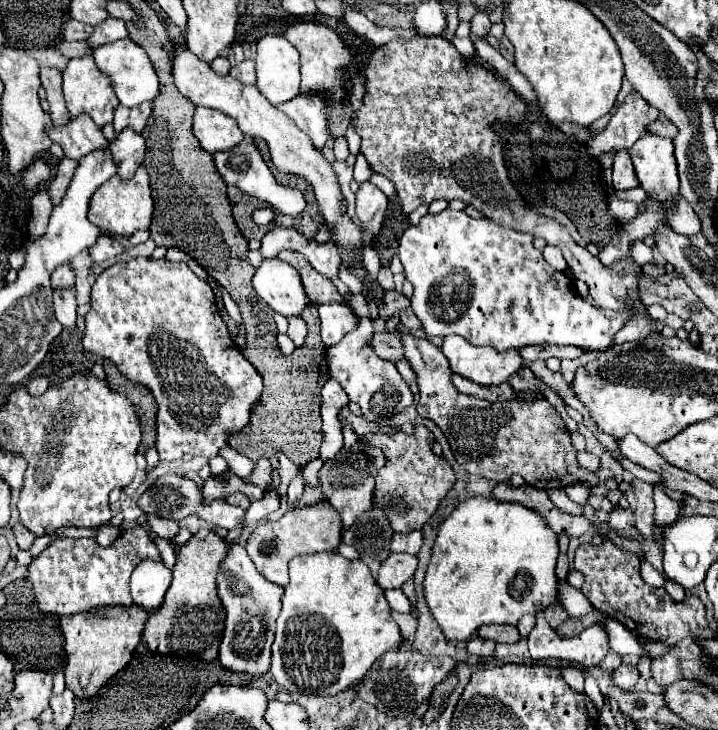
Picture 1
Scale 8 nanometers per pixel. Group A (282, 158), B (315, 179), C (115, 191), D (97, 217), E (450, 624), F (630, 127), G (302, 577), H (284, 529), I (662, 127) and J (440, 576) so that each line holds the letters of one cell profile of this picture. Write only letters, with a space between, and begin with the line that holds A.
A B
C D
E J
F
G
H
I

